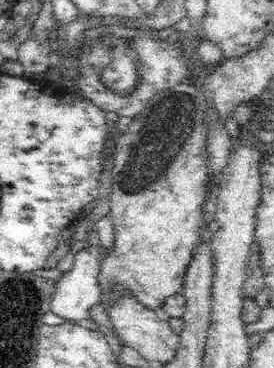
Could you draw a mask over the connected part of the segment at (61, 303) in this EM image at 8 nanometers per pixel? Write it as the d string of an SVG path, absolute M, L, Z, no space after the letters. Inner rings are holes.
M88 231L85 240L90 244L87 248L83 248L75 254L72 269L63 273L61 279L56 282L55 293L49 304L49 310L59 315L65 320L74 322L77 320L92 320L88 310L101 302L100 285L98 285L98 272L100 270L100 262L103 258L104 250L100 243L100 237L96 231Z

